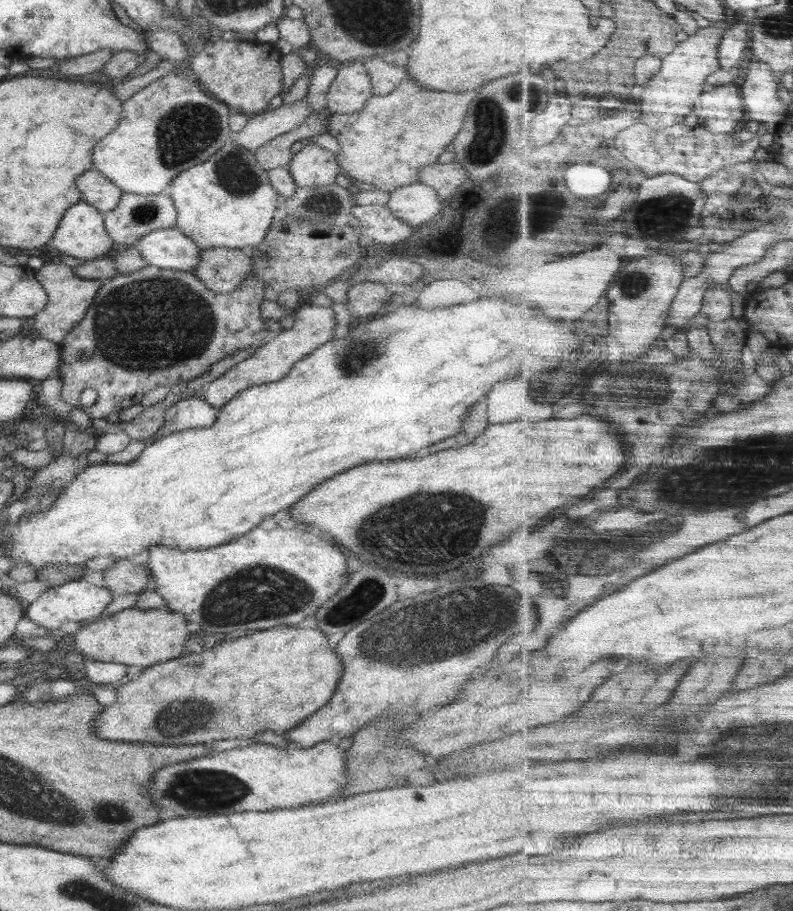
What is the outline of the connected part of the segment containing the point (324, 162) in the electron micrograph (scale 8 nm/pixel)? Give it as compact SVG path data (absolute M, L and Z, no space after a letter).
M305 142L304 147L293 154L287 168L296 186L305 188L327 188L336 182L338 174L342 172L332 151L310 142Z

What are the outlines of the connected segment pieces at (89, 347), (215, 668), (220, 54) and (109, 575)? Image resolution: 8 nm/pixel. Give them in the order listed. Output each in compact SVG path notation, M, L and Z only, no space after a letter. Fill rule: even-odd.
M152 266L104 281L85 317L68 331L60 343L61 363L58 369L62 380L62 400L72 408L80 408L92 419L106 419L114 412L139 404L143 395L158 385L168 387L191 381L238 349L262 347L270 338L264 325L265 318L260 313L266 287L266 282L250 275L234 291L216 293L206 288L192 273ZM85 351L91 354L86 360L82 355ZM85 388L93 388L97 392L97 399L91 406L83 406L80 402Z
M295 625L274 627L256 631L250 636L244 634L236 640L224 638L219 644L216 648L204 648L200 653L188 652L144 667L140 677L119 683L116 702L105 707L95 721L96 735L112 742L180 746L212 744L224 738L246 739L266 730L282 730L283 733L294 729L328 704L343 676L340 656L328 646L326 634L318 628L299 628Z
M217 35L205 41L204 49L196 56L190 57L185 69L191 69L191 76L209 94L222 103L225 103L231 111L242 112L247 116L262 113L270 109L270 102L276 94L283 94L282 54L284 48L272 43L251 41L226 41Z
M120 559L114 566L105 572L95 572L94 568L88 568L86 576L84 572L73 580L86 581L90 584L106 586L115 595L124 593L140 593L147 586L150 575L146 565L134 565L131 560Z

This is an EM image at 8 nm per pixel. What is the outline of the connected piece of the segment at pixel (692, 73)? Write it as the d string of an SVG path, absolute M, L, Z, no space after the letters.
M714 22L711 26L698 29L686 42L678 45L672 54L666 56L662 71L654 76L654 80L650 80L648 86L644 86L644 94L638 100L642 116L646 108L646 118L648 118L646 124L650 124L654 130L662 130L686 120L686 116L696 108L696 98L702 96L710 75L722 68L720 57L722 39L726 38L726 31L730 28L732 28L730 24Z

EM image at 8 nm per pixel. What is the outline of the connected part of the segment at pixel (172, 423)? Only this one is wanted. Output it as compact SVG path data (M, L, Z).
M190 395L174 403L164 413L165 433L184 429L203 429L215 424L218 410L212 408L201 395Z

